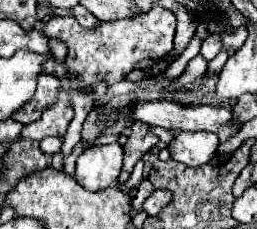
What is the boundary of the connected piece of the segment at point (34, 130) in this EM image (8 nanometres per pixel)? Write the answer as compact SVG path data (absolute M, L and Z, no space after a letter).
M61 91L57 101L43 111L41 119L23 127L21 137L29 137L29 139L37 139L37 141L41 141L49 135L63 137L71 119L73 119L73 109L69 103L69 95L65 91Z

